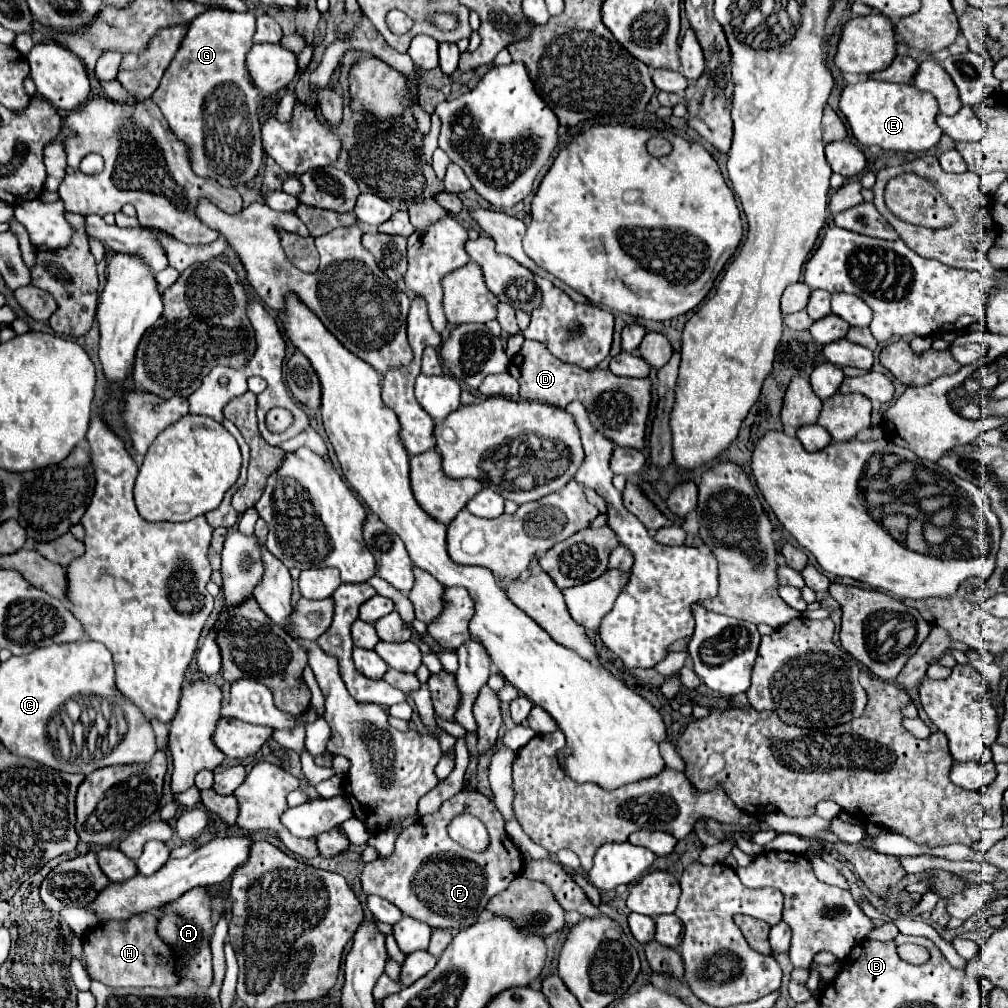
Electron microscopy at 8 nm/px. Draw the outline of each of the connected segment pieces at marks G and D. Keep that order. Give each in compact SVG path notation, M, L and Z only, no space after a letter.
M210 8L194 18L188 32L174 54L158 90L152 94L152 102L158 104L174 134L188 144L192 156L192 168L198 176L216 178L222 186L236 186L250 182L262 162L262 138L260 138L260 92L250 80L244 66L246 54L252 48L252 36L256 30L256 18L250 12L230 12Z
M524 340L522 350L510 360L508 372L520 384L522 400L536 400L556 408L566 408L570 402L578 400L586 406L590 424L600 430L602 436L612 440L618 446L638 448L644 446L644 430L650 412L650 380L638 378L620 378L610 370L582 370L578 366L560 362L546 350L544 342Z

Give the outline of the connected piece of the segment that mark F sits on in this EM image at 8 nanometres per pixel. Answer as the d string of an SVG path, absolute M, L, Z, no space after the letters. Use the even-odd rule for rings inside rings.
M464 790L446 800L438 812L422 816L416 824L402 830L394 852L386 860L366 864L362 872L362 890L392 902L402 914L426 922L430 928L462 930L478 920L490 898L506 890L520 870L520 850L508 838L502 814L496 810L494 802L488 802L488 798L476 790ZM462 810L474 810L488 828L490 844L484 852L466 850L448 838L446 824Z

